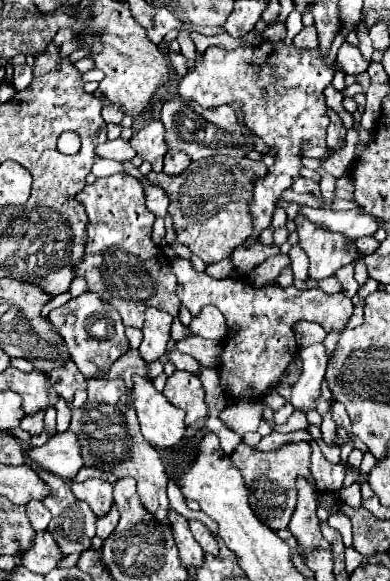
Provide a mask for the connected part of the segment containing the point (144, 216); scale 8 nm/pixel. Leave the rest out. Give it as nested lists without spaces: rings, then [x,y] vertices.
[[[115,173],[105,179],[97,179],[93,185],[85,185],[81,195],[75,195],[75,199],[81,199],[85,213],[89,215],[87,223],[87,243],[85,243],[85,255],[75,267],[75,277],[83,277],[87,281],[87,291],[93,291],[97,295],[105,295],[105,301],[111,303],[123,319],[125,327],[141,327],[145,319],[145,311],[149,307],[163,309],[171,313],[173,317],[179,311],[179,297],[175,293],[175,275],[171,271],[171,263],[165,257],[163,249],[157,247],[151,241],[153,231],[153,213],[145,207],[145,189],[143,183],[137,177],[131,177],[127,173]]]

